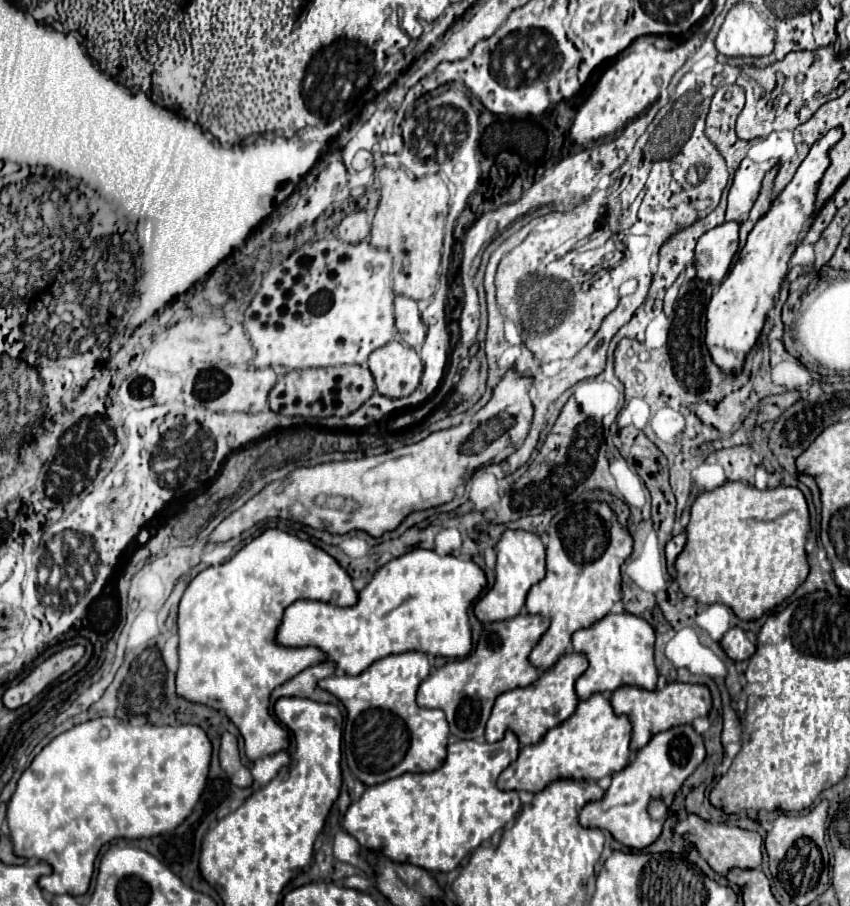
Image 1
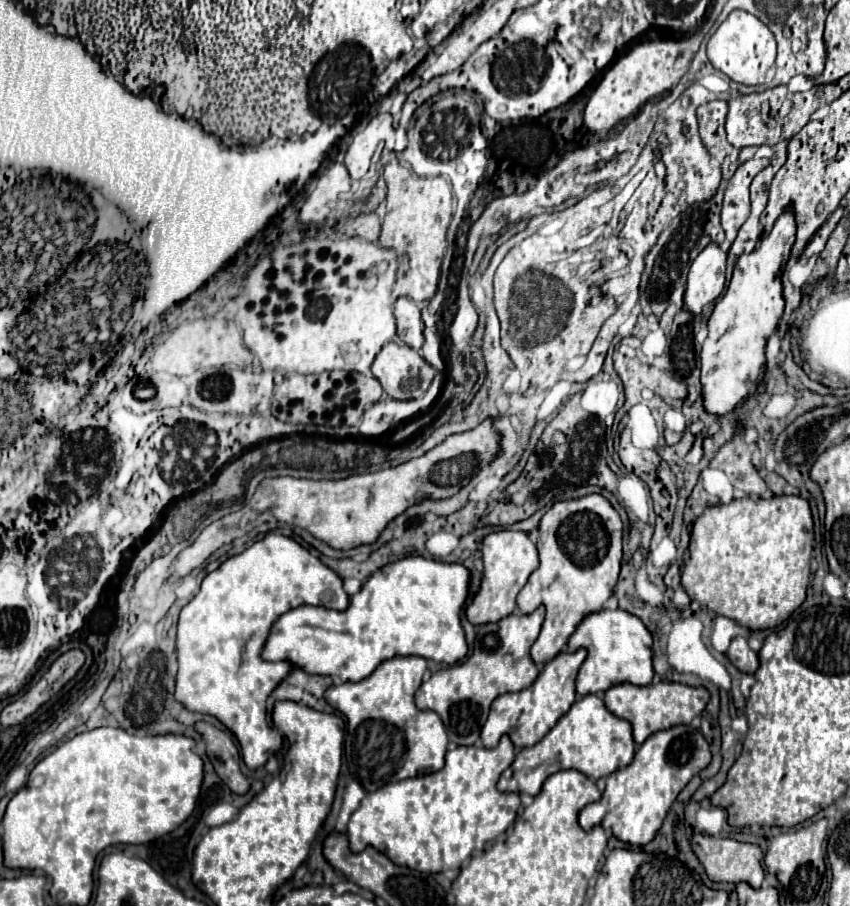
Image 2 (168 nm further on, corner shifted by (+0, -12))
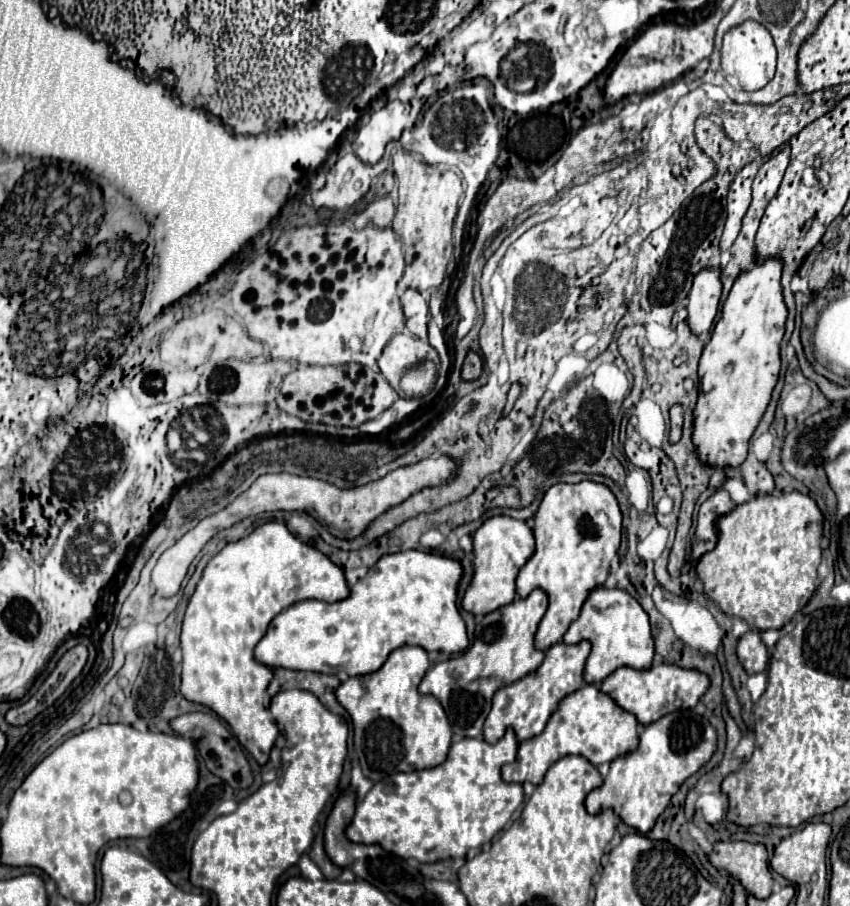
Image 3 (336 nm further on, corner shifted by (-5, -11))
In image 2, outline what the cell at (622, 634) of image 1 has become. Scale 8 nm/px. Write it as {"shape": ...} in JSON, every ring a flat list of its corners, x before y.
{"shape":[[600,610,588,614,576,632,568,640,568,652,578,648,588,650,588,658,584,660,578,678,576,678,576,694,602,694,612,686,630,682,634,686,648,686,652,684,652,634,642,624,640,618,624,612,624,610]]}

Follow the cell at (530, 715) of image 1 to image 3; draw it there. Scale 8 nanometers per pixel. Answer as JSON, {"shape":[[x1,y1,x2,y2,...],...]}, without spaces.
{"shape":[[579,641,577,645,567,643,555,643,545,651,543,663,529,675,525,675,519,681,513,681,511,685,501,687,493,697,493,707,487,715,485,727,483,727,483,739,487,743,497,743,507,727,513,727,519,741,525,741,527,737,535,737,535,733,543,731,543,725,547,723,547,717,555,711,555,705,567,695,579,689,579,685,585,685,583,681,583,669,585,661,591,653,589,641]]}

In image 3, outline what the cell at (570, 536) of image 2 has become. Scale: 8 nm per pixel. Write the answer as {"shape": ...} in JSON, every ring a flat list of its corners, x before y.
{"shape":[[555,483,545,491,533,519,535,553,519,569,517,593,519,597,527,597,539,587,549,595,547,613,535,633,535,647,547,649,547,645,563,639,587,595,605,583,621,543,621,511,615,495,603,483]]}

